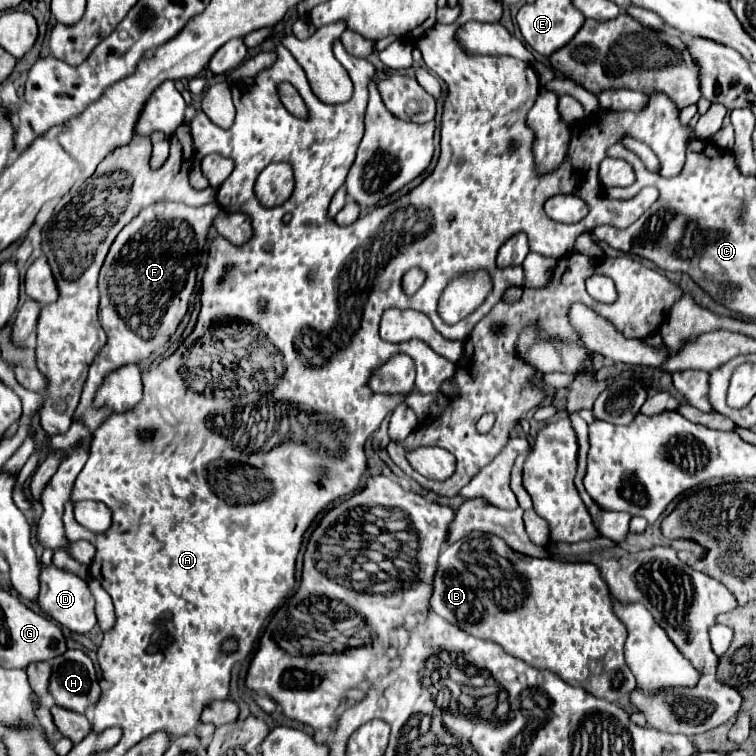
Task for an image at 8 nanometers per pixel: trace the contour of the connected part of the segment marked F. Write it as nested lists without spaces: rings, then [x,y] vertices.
[[[167,201],[155,203],[125,225],[113,241],[99,273],[99,321],[107,333],[107,343],[91,363],[81,403],[75,411],[75,419],[83,419],[89,431],[95,431],[101,421],[111,415],[109,409],[95,411],[91,407],[103,377],[121,365],[147,359],[175,333],[195,287],[195,273],[205,247],[207,231],[219,211],[219,203],[207,203],[203,207]]]

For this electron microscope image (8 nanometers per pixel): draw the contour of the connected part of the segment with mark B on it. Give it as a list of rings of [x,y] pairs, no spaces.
[[[473,531],[439,555],[431,609],[459,629],[479,639],[499,643],[507,653],[519,657],[527,665],[535,669],[549,669],[563,681],[583,687],[595,697],[619,701],[619,695],[629,695],[629,691],[635,689],[635,677],[623,659],[627,629],[613,613],[609,589],[595,565],[521,557],[509,549],[501,537]]]

